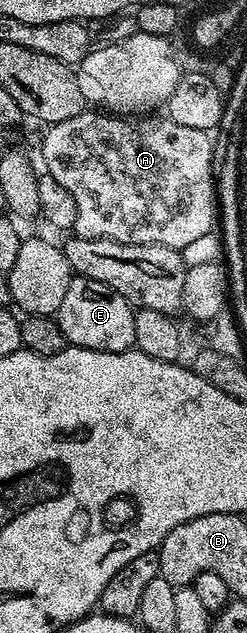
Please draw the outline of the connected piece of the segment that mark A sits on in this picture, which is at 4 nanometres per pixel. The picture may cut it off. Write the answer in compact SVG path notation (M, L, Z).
M86 111L75 115L75 119L63 119L63 123L55 123L44 131L45 138L41 141L41 157L45 160L44 172L50 173L67 192L75 199L75 223L72 232L78 237L87 239L107 239L128 245L162 245L175 250L182 250L187 243L195 243L202 235L214 232L215 218L219 209L215 204L215 161L213 165L213 141L208 132L195 127L183 127L183 123L175 123L168 115L140 115L130 119L128 116L110 115L105 111Z

